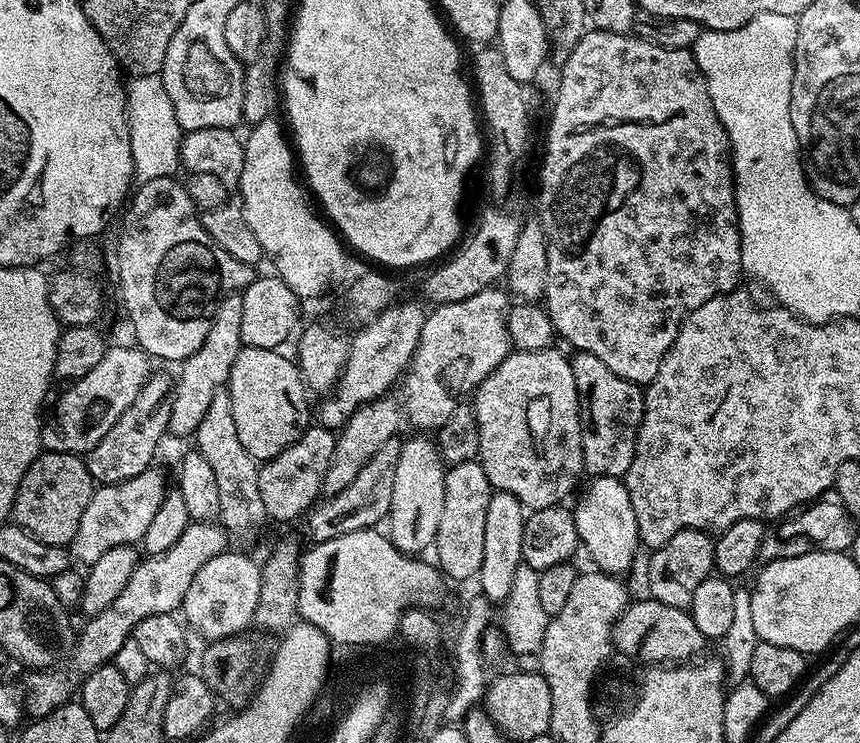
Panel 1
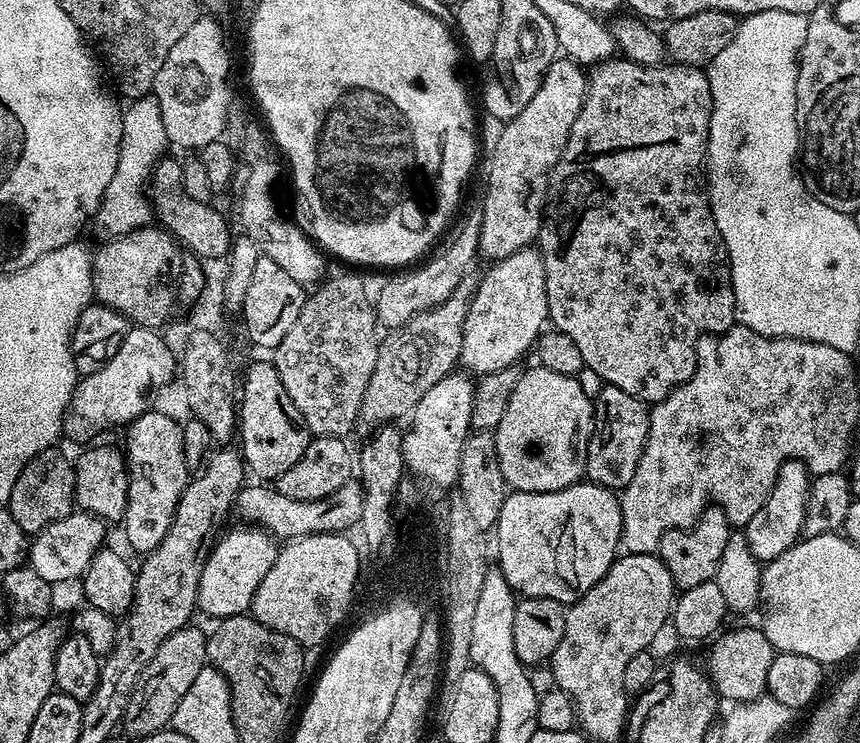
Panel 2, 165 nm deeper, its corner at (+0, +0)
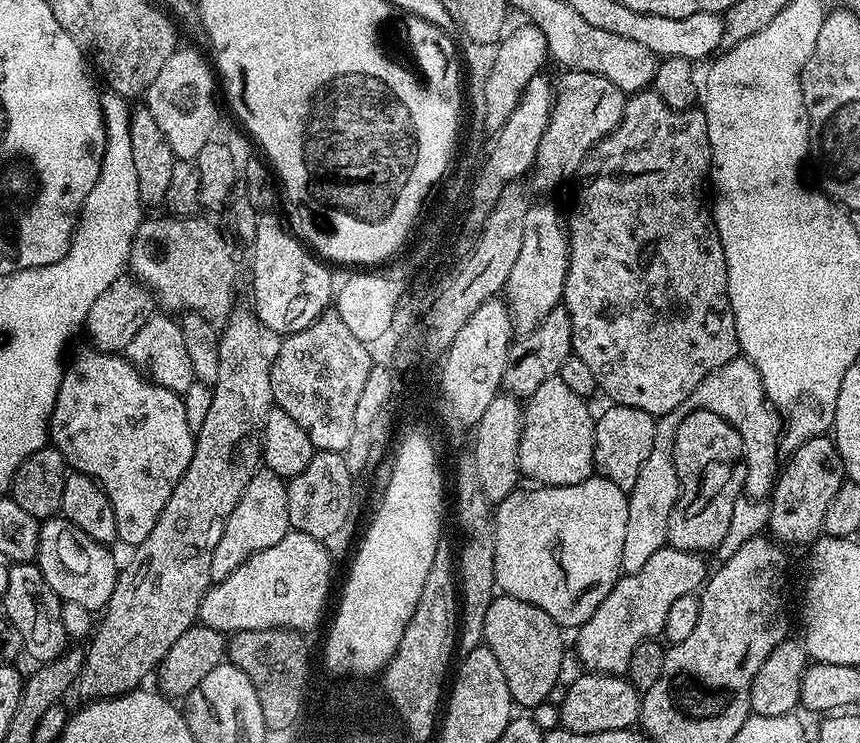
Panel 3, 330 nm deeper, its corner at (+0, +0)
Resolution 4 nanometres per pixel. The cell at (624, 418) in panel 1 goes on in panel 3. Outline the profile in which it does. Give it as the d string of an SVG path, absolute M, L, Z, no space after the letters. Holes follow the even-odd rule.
M608 406L604 413L595 417L596 445L592 455L595 471L604 476L614 486L624 492L631 492L634 482L638 478L638 470L650 458L650 450L654 446L656 437L657 417L646 414L646 410L634 410L630 406Z

